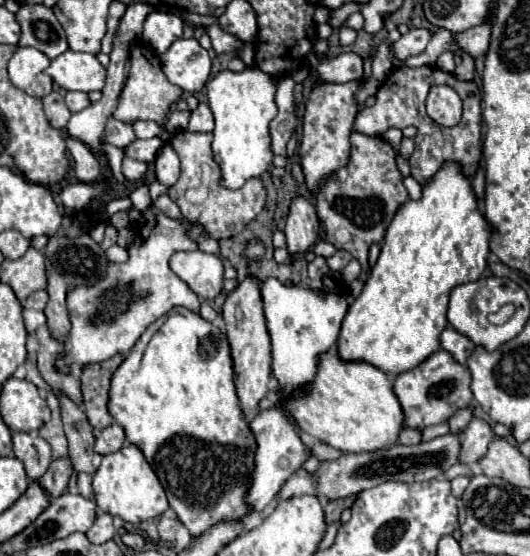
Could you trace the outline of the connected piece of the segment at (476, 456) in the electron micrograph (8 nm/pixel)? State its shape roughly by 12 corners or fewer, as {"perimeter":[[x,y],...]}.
{"perimeter":[[483,419],[463,431],[459,463],[479,463],[493,441]]}

